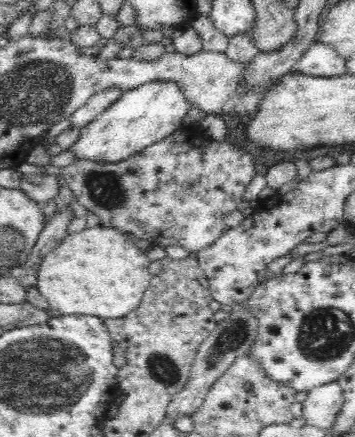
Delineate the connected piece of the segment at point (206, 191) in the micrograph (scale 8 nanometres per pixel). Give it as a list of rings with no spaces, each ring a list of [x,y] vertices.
[[[198,129],[189,134],[175,130],[170,136],[148,145],[148,148],[132,154],[120,163],[92,163],[80,161],[57,168],[54,166],[34,166],[34,164],[20,164],[16,169],[20,175],[48,174],[62,176],[73,193],[73,199],[92,213],[100,225],[117,229],[122,233],[131,233],[138,239],[150,241],[154,246],[166,248],[169,245],[184,247],[189,252],[198,252],[200,249],[216,242],[222,232],[229,228],[225,225],[225,217],[235,210],[243,201],[243,194],[250,184],[255,172],[255,162],[251,154],[236,148],[228,140],[213,140],[205,136]]]

